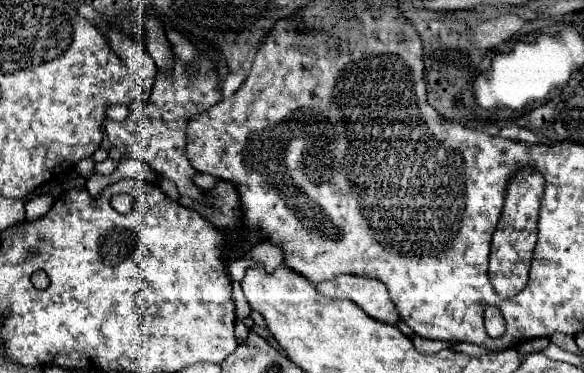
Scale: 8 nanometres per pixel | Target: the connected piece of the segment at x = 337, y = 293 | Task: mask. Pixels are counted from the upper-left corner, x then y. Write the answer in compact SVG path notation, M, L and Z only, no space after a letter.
M340 275L330 281L318 283L316 289L330 299L350 299L360 305L368 317L378 319L388 325L398 323L396 307L386 291L386 285L376 279L358 277L358 275Z

